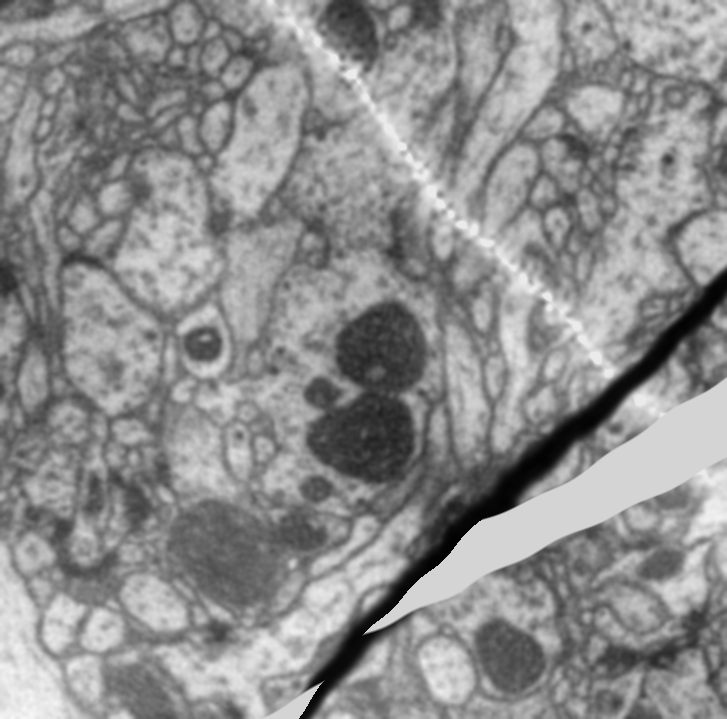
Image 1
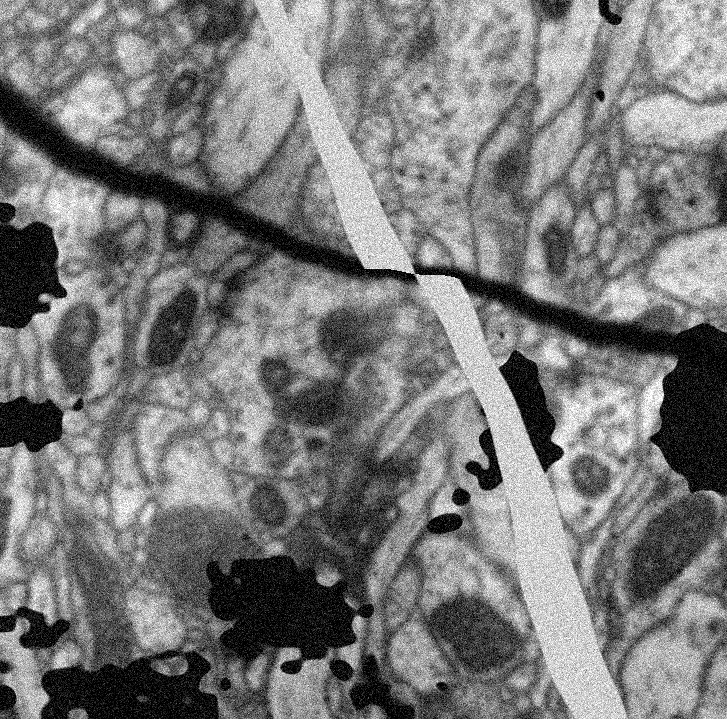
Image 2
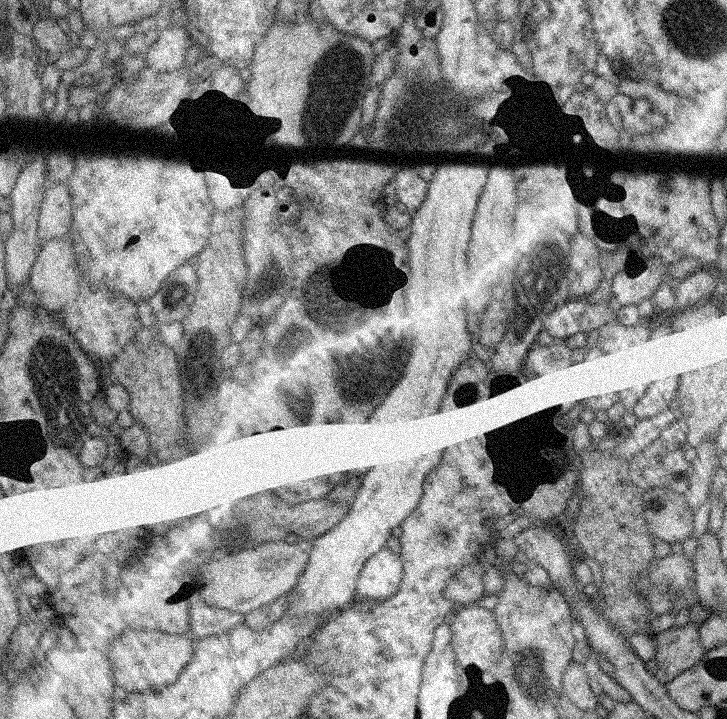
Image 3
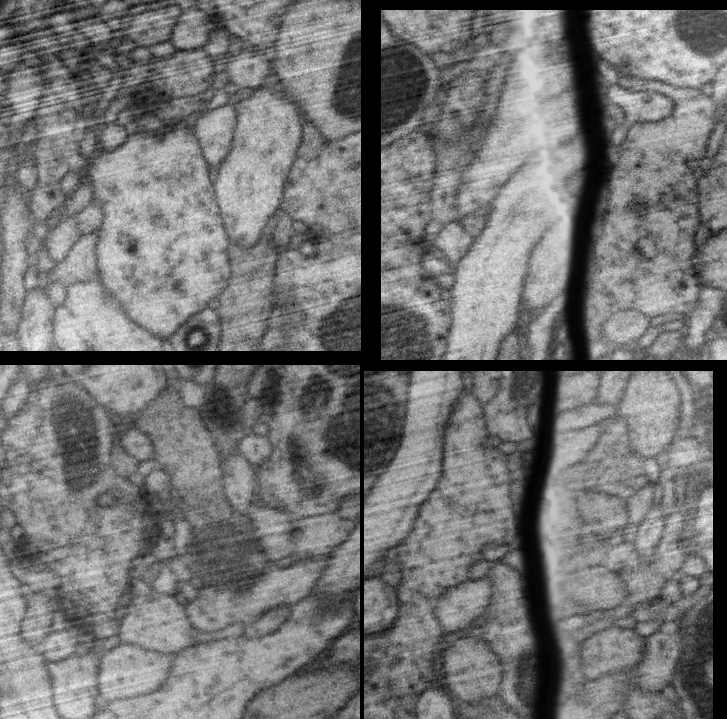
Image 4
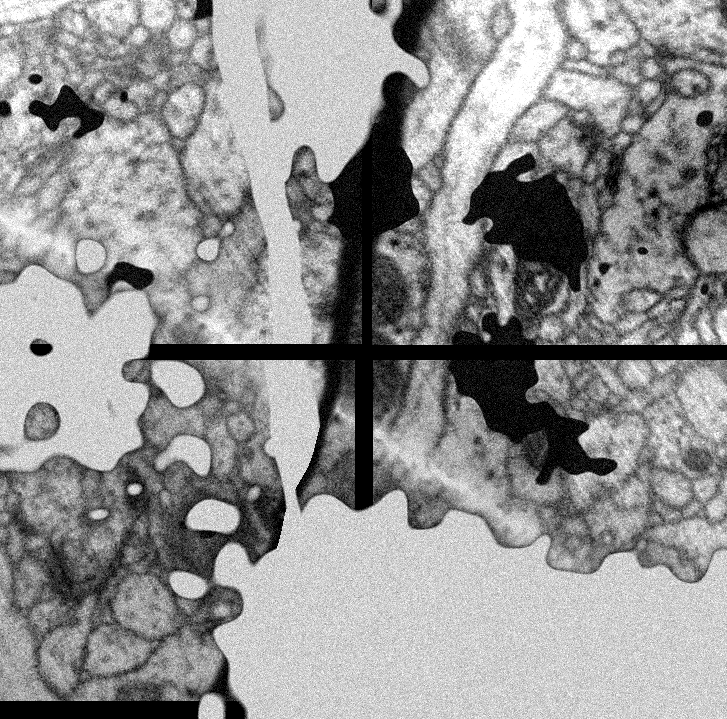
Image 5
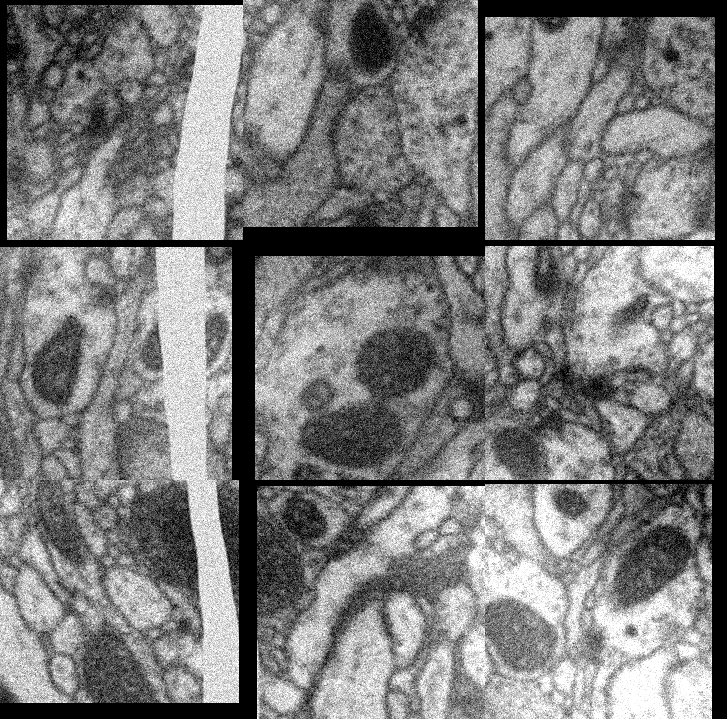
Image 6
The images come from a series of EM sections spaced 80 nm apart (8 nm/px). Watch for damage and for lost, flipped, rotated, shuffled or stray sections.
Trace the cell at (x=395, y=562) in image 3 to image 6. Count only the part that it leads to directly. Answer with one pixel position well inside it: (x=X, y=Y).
(x=407, y=623)

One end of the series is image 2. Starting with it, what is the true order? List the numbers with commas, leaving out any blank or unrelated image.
2, 6, 1, 5, 4, 3

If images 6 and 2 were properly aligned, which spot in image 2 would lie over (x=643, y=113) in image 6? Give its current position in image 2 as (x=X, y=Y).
(x=645, y=103)

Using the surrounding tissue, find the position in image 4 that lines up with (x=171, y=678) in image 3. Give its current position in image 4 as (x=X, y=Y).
(x=163, y=692)

